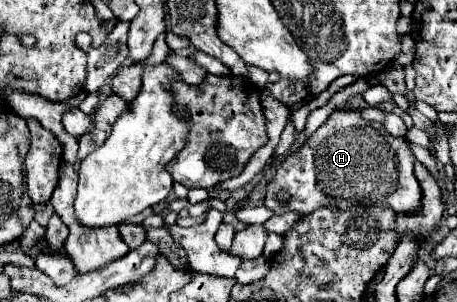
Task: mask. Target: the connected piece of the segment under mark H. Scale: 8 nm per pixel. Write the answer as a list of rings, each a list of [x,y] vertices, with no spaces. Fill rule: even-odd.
[[[334,110],[330,118],[292,154],[288,154],[282,164],[278,166],[274,178],[266,186],[264,204],[274,214],[296,212],[296,214],[310,214],[320,206],[334,206],[334,208],[350,208],[354,204],[362,206],[390,206],[394,212],[414,212],[420,206],[422,190],[418,180],[414,178],[414,154],[410,152],[410,144],[404,138],[390,136],[382,124],[370,124],[362,120],[360,110]],[[286,190],[290,194],[288,204],[280,204],[276,200],[276,192]]]

